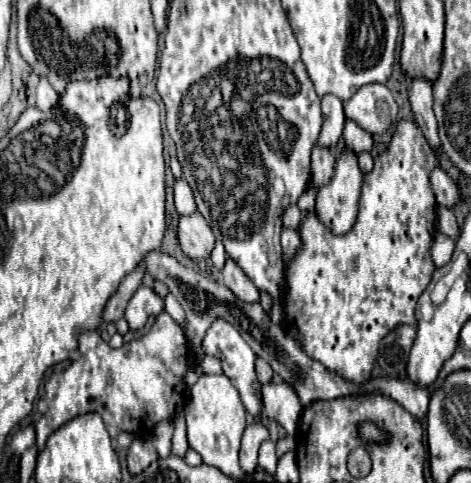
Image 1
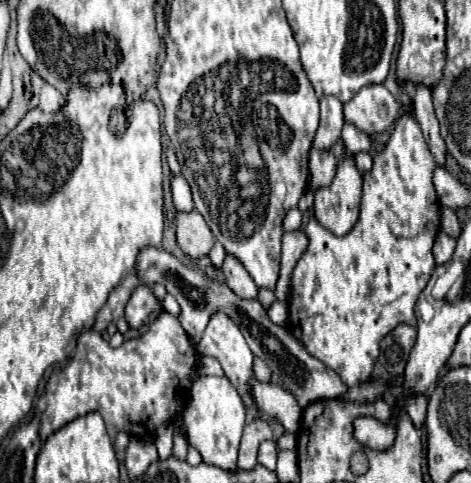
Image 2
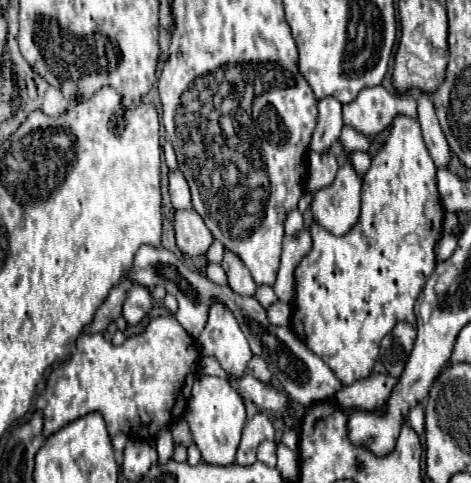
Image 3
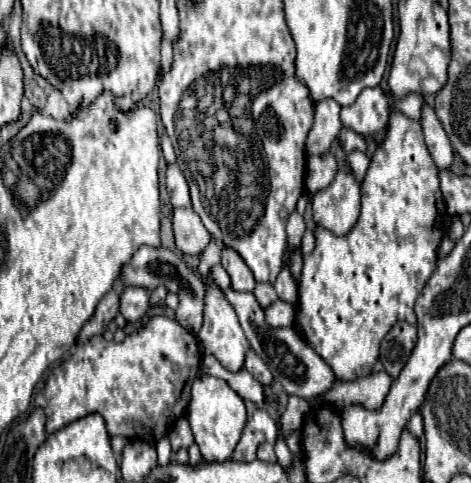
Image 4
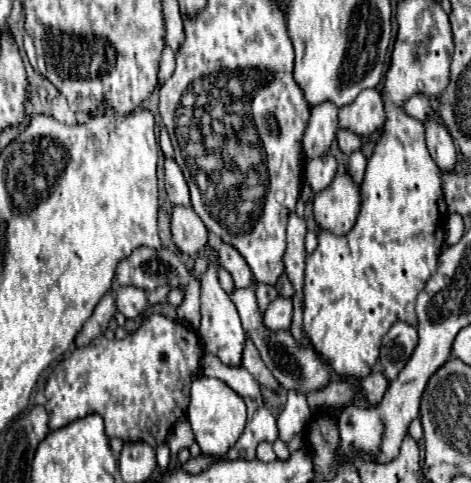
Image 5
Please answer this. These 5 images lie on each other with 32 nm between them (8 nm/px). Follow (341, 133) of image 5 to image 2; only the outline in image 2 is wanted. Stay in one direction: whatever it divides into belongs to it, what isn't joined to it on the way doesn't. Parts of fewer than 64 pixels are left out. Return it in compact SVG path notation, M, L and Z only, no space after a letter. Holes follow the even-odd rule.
M344 124L344 128L342 128L342 140L344 140L344 146L346 146L348 154L370 150L370 138L368 138L368 134L364 134L362 130L358 130L352 124Z

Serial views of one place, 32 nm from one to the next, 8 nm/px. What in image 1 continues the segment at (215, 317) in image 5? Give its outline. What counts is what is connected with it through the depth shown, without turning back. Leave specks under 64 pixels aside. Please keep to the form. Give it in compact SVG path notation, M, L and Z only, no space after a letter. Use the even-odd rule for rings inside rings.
M214 320L202 340L202 352L216 356L222 362L224 374L240 392L244 404L260 404L258 380L254 372L256 354L246 340L228 324L228 320Z

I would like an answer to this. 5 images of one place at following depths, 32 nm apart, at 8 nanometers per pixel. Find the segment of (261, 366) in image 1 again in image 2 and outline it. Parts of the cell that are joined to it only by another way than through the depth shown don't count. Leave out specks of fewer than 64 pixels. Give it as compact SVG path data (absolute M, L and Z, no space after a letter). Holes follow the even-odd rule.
M254 358L252 374L254 374L254 378L260 380L260 382L270 382L270 368L268 368L268 364L266 364L264 360L260 360L260 358Z

